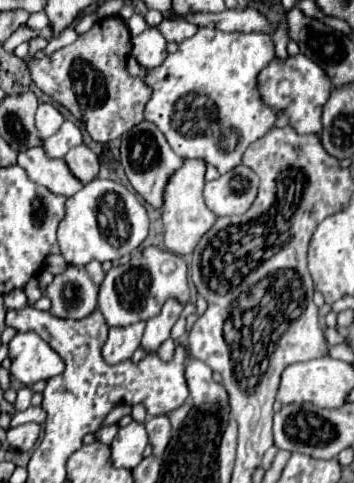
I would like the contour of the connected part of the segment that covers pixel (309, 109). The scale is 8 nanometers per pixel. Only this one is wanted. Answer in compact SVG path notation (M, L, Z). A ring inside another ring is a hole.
M297 54L289 56L287 60L275 58L261 74L259 74L259 90L263 98L275 112L283 112L289 116L291 126L299 134L319 132L321 130L321 110L331 94L331 80L329 76L307 56Z

